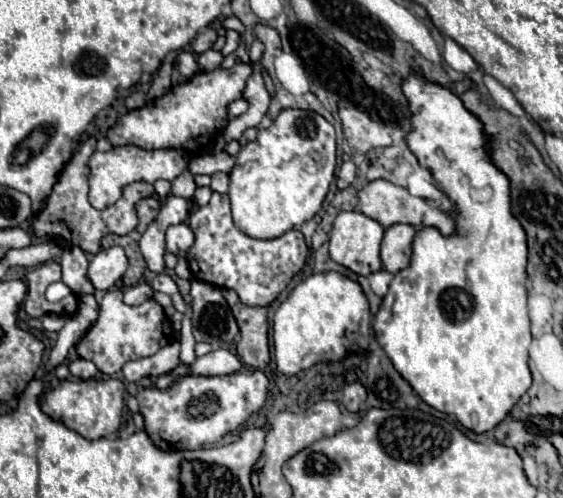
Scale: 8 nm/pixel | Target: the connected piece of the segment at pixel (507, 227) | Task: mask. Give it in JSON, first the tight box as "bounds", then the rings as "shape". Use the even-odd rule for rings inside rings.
{"bounds":[375,74,531,434],"shape":[[[415,74],[405,78],[403,92],[409,98],[413,112],[409,148],[417,156],[419,164],[431,170],[439,186],[455,202],[455,208],[459,210],[459,216],[455,218],[459,232],[447,238],[441,236],[437,228],[423,228],[417,232],[413,240],[411,264],[395,274],[379,312],[375,314],[375,340],[385,350],[397,372],[405,376],[405,380],[425,404],[443,414],[455,416],[467,430],[483,434],[493,430],[531,386],[531,372],[527,364],[531,324],[527,310],[525,232],[521,224],[511,216],[507,176],[489,162],[489,154],[485,152],[487,136],[483,134],[481,122],[463,108],[463,102],[453,92],[439,84],[429,84]],[[449,288],[457,288],[461,292],[445,292]],[[469,312],[471,318],[461,320],[469,316]]]}

